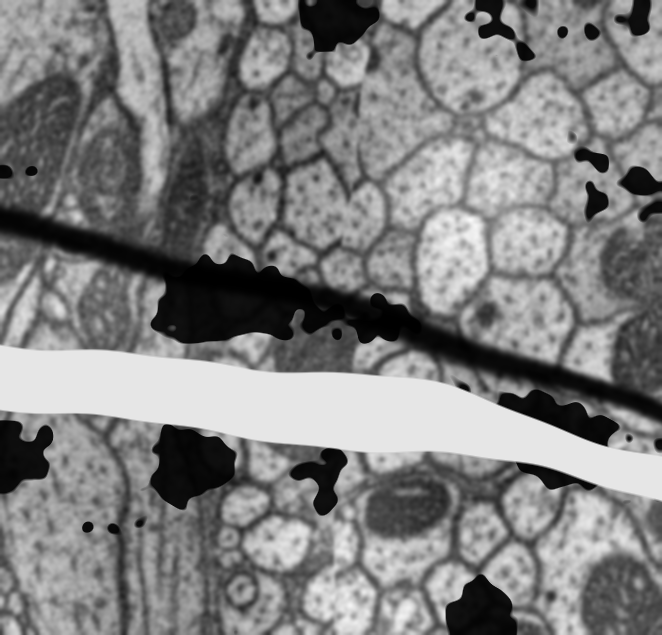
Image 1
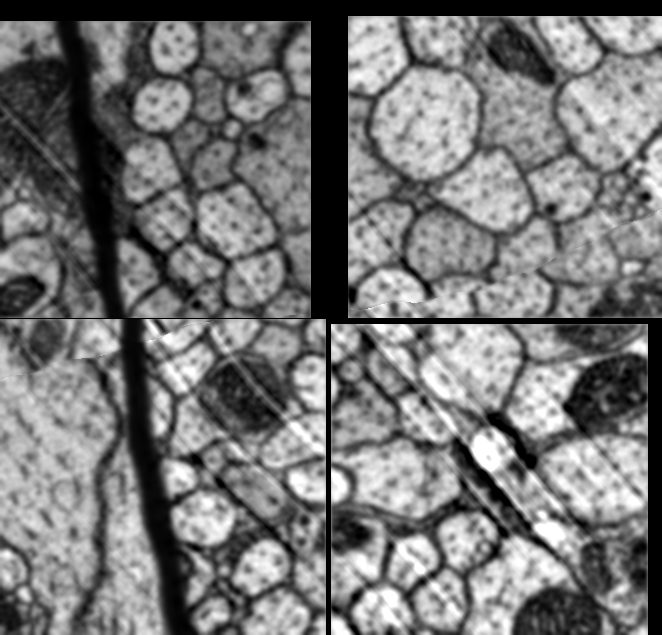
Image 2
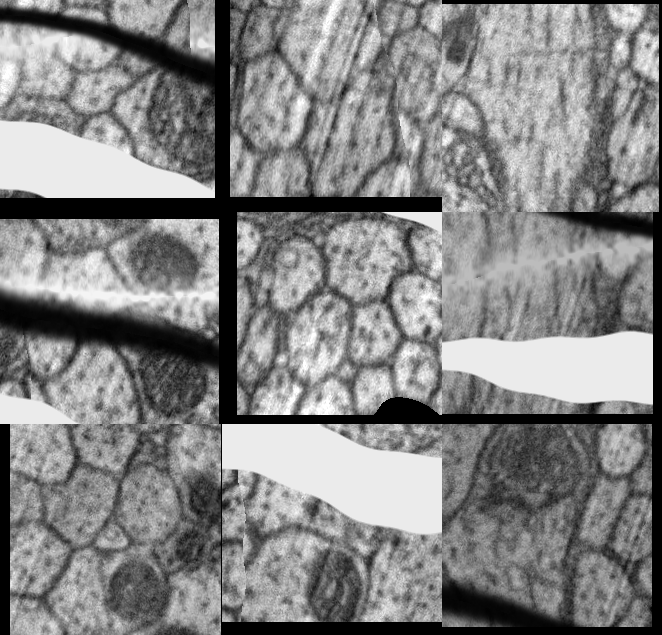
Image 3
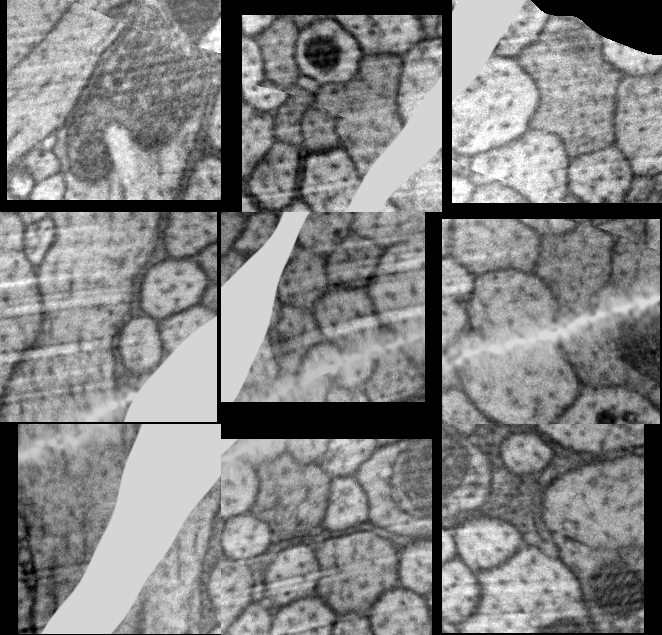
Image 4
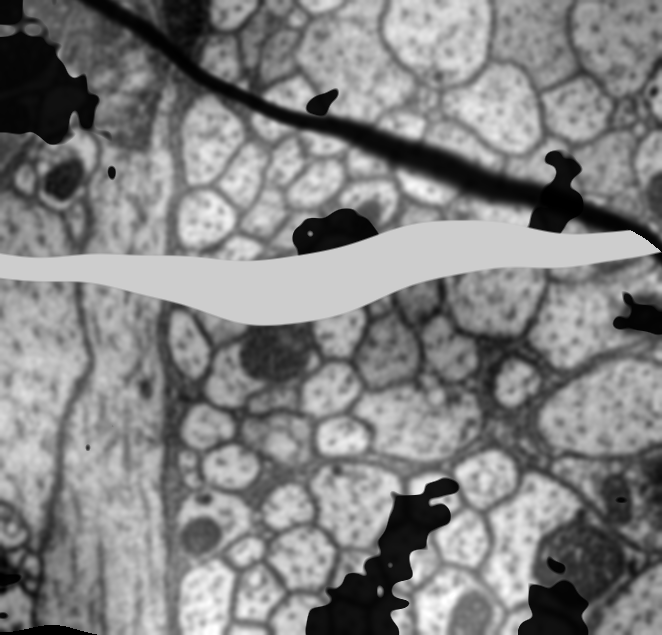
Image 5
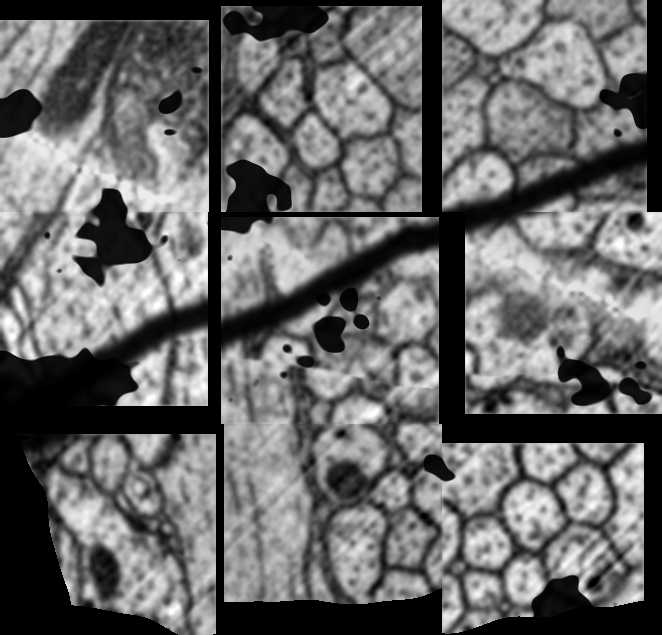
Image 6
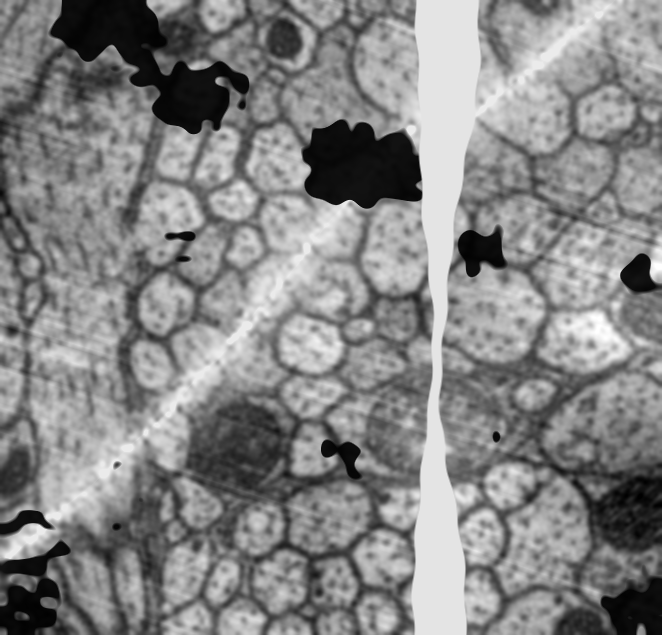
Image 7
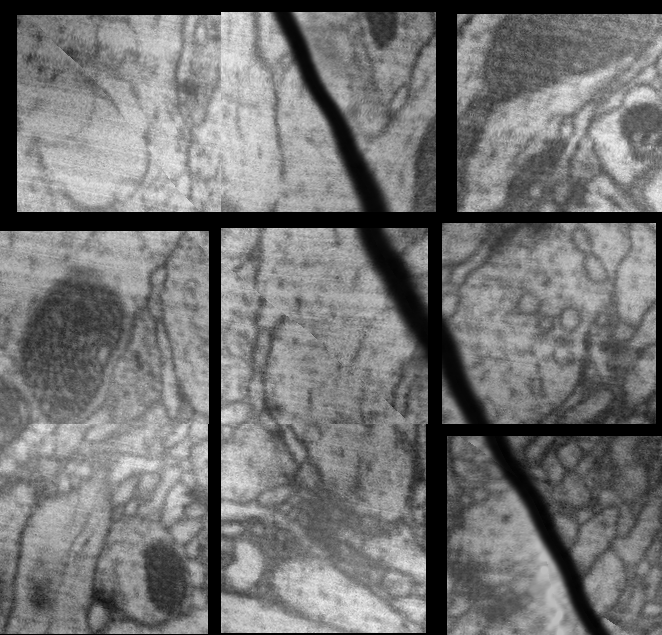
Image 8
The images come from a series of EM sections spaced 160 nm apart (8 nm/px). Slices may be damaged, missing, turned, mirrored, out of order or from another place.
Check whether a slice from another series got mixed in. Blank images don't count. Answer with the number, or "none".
8

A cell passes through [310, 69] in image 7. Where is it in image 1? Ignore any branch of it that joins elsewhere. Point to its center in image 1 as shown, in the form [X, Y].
[386, 114]

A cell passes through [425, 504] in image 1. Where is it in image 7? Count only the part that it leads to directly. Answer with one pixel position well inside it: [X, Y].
[326, 518]

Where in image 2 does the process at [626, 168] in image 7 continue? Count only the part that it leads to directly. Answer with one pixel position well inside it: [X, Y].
[635, 229]

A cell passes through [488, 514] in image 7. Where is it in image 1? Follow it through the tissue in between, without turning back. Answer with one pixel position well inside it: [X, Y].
[511, 575]

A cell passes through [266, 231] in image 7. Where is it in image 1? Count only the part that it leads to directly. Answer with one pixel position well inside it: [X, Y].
[355, 222]

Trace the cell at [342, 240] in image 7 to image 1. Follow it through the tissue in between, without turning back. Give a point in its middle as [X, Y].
[389, 263]

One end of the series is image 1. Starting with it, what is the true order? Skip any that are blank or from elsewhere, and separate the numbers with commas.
1, 2, 5, 6, 4, 3, 7

